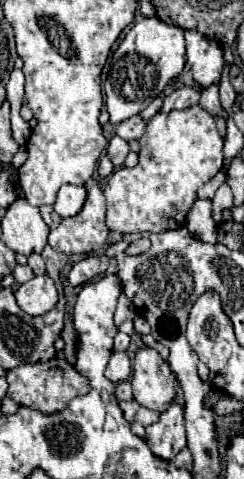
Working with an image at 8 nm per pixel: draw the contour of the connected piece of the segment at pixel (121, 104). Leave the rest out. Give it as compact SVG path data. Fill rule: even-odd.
M157 18L139 20L123 38L119 48L111 60L109 78L103 84L107 112L111 114L111 124L119 124L135 114L139 114L145 106L151 104L153 98L163 94L163 88L179 76L185 66L185 40L183 30L171 24L165 24Z

